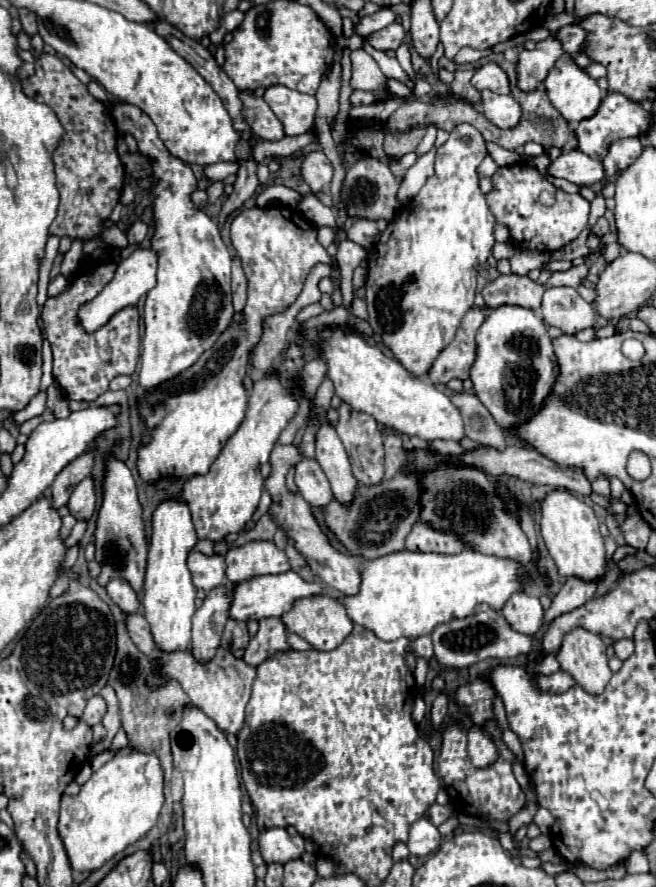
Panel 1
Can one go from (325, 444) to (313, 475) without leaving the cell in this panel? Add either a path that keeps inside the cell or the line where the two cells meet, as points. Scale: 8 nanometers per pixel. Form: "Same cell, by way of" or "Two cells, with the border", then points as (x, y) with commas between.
Two cells, with the border (315, 458), (330, 482), (333, 498)

